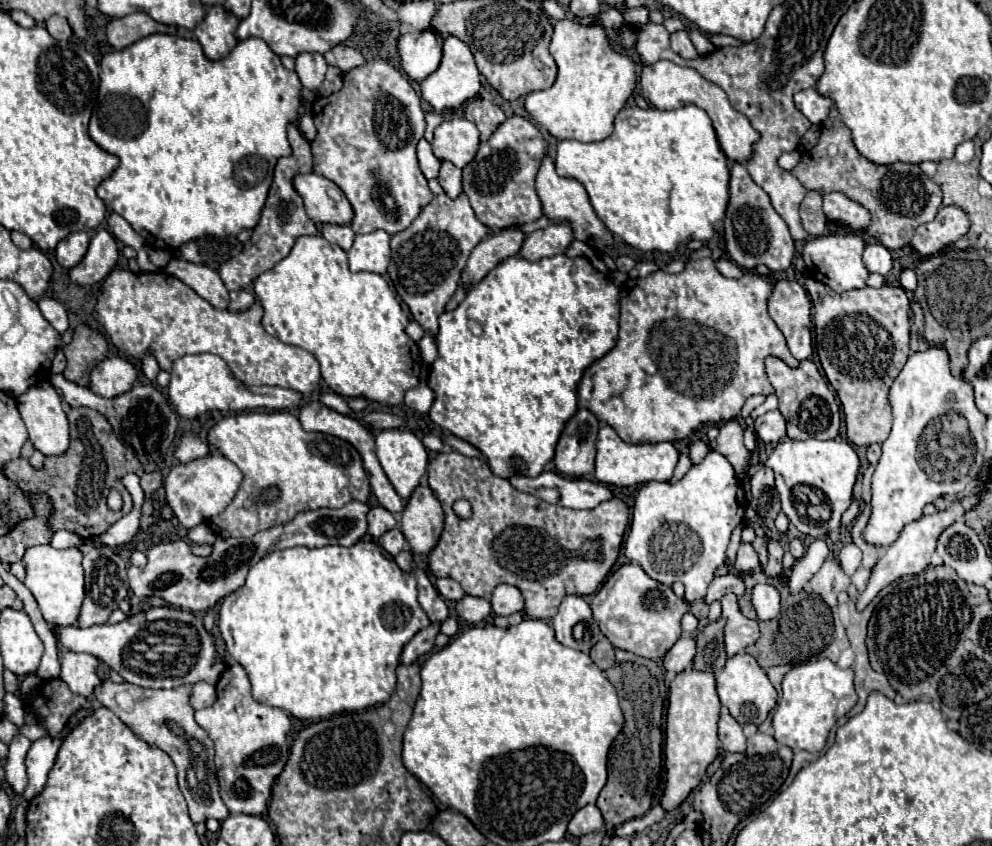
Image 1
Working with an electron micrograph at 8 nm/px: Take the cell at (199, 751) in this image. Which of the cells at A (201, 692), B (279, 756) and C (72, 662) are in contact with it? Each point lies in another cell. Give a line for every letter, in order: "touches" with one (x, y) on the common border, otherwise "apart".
A: touches (190, 697)
B: touches (213, 761)
C: touches (97, 688)

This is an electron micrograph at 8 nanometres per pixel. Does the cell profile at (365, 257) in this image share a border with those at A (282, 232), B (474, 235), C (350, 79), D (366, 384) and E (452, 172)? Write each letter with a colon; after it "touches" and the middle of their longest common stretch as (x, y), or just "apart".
A: apart
B: touches (390, 253)
C: touches (373, 231)
D: touches (359, 271)
E: apart

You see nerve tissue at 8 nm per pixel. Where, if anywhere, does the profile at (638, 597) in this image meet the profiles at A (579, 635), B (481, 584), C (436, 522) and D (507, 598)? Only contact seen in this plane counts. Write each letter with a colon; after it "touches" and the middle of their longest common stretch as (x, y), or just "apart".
A: touches (593, 618)
B: touches (601, 586)
C: apart
D: apart

